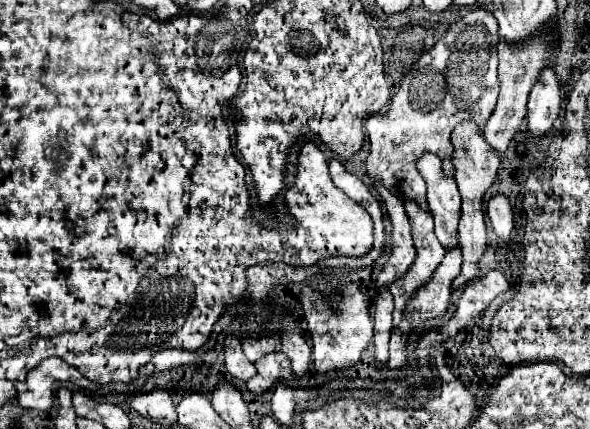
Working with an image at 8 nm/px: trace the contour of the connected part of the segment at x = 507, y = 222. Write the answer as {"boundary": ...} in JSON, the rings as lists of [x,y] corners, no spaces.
{"boundary":[[[503,194],[491,196],[491,200],[487,202],[487,214],[491,218],[491,224],[493,224],[495,234],[501,240],[509,242],[511,230],[513,230],[513,210],[511,210],[509,200]]]}

